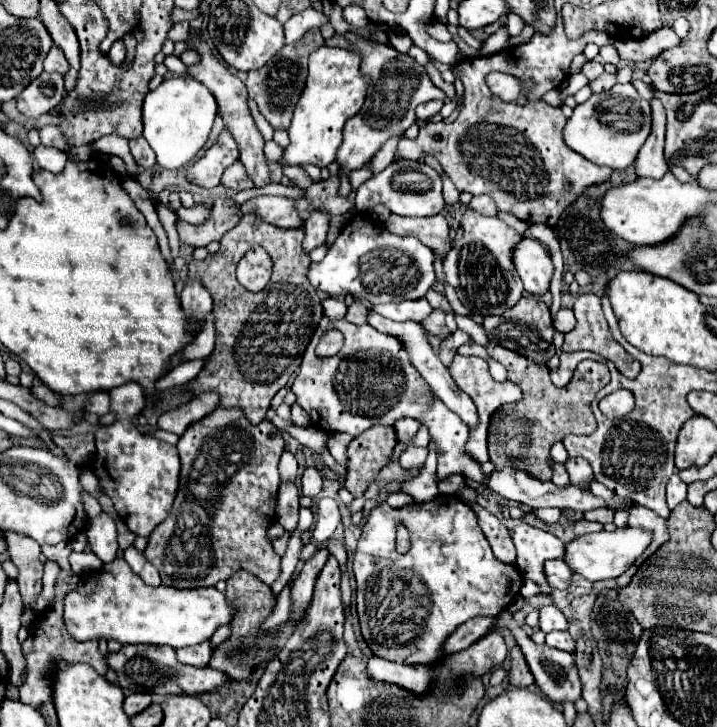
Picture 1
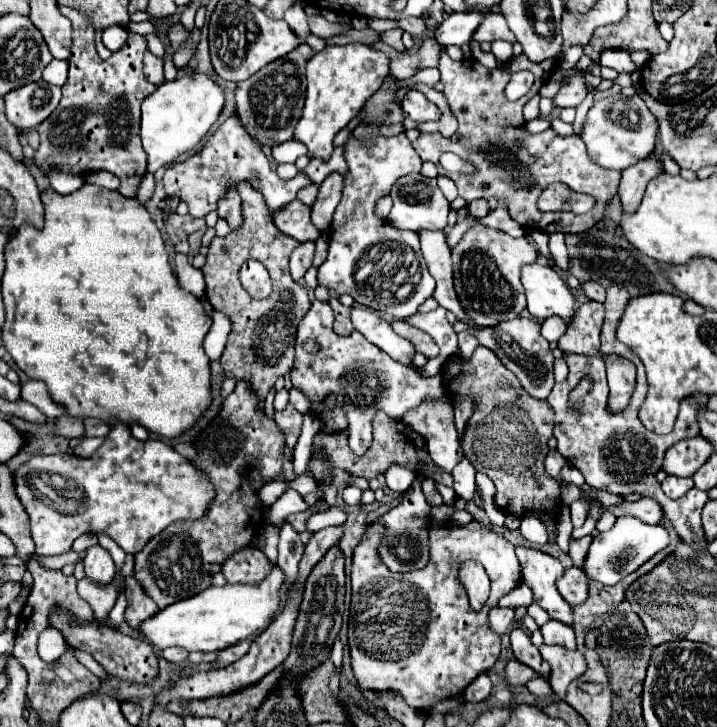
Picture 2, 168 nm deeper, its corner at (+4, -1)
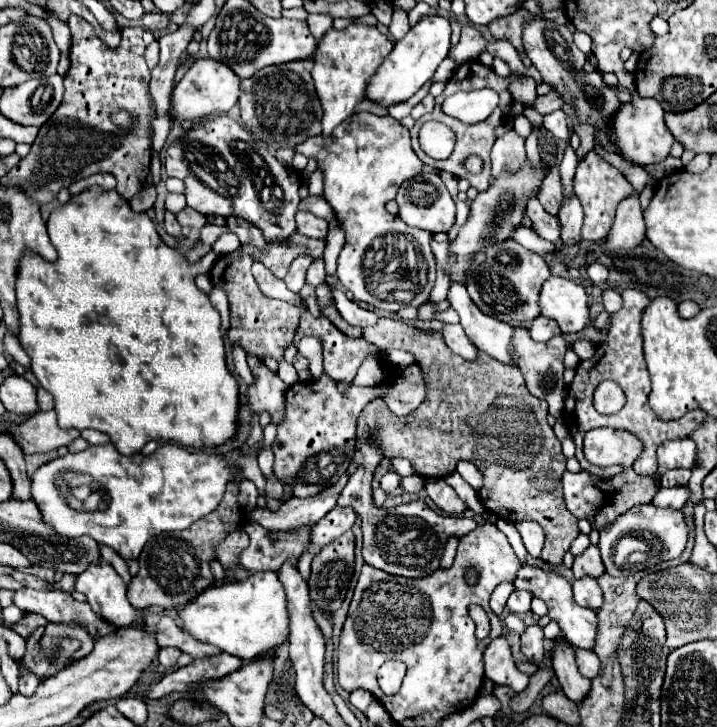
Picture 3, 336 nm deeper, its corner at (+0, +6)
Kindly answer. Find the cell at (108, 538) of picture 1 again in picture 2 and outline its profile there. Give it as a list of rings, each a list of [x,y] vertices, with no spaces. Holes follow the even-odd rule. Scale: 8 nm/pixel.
[[[95,545],[87,551],[83,565],[85,565],[85,577],[97,585],[109,585],[115,577],[115,563],[101,545]]]

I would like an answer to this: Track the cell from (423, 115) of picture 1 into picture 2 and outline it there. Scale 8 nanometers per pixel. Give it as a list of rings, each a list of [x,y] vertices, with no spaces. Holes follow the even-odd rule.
[[[411,89],[407,93],[407,97],[403,99],[401,105],[405,117],[413,119],[415,123],[425,123],[425,121],[437,121],[441,117],[441,111],[437,109],[435,103],[427,101],[427,97],[415,89]]]

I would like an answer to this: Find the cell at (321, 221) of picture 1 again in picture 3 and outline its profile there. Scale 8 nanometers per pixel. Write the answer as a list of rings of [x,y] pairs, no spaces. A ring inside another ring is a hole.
[[[307,254],[297,256],[293,260],[293,264],[291,264],[291,268],[289,268],[287,276],[285,276],[285,284],[287,284],[289,290],[299,292],[303,288],[303,284],[305,284],[305,272],[307,272],[307,268],[309,268],[311,262],[313,262],[313,258],[307,256]]]

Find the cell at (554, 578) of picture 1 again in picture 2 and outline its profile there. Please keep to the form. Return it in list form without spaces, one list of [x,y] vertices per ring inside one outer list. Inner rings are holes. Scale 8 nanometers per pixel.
[[[577,567],[567,569],[565,575],[557,581],[557,589],[567,603],[571,603],[573,607],[581,605],[587,599],[587,591],[589,591],[589,581],[585,571]]]

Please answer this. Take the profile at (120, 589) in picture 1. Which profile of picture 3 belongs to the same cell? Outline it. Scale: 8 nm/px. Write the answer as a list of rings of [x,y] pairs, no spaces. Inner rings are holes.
[[[255,572],[245,582],[209,586],[189,604],[179,608],[177,618],[183,624],[183,632],[205,644],[213,644],[223,652],[241,656],[243,660],[253,660],[267,650],[279,648],[289,632],[285,592],[277,572]]]

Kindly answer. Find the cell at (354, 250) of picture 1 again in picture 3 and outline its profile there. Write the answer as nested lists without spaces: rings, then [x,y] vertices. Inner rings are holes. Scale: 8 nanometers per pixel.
[[[359,112],[351,118],[343,120],[327,140],[323,136],[311,136],[305,142],[297,144],[295,152],[305,154],[307,158],[313,156],[325,174],[325,190],[327,202],[333,206],[337,220],[345,228],[345,246],[337,260],[337,278],[353,294],[357,302],[373,304],[375,308],[397,312],[403,306],[421,306],[429,300],[429,292],[435,284],[435,258],[431,252],[431,232],[407,226],[397,216],[391,216],[385,210],[385,202],[395,198],[399,186],[415,174],[421,174],[425,164],[411,148],[409,130],[391,116],[375,116],[371,112]]]

